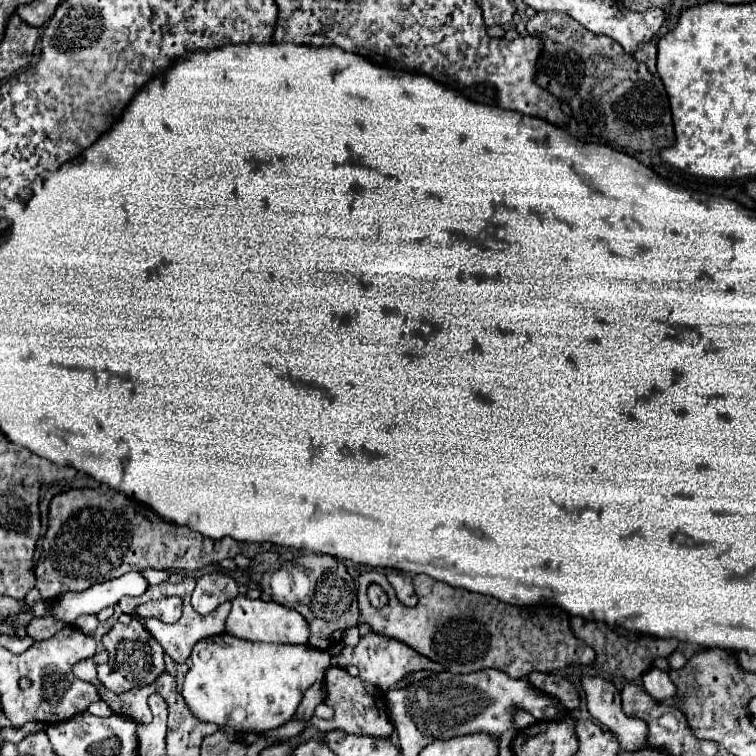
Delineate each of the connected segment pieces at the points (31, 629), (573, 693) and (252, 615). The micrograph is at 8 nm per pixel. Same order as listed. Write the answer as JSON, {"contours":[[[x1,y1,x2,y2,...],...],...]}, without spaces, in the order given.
{"contours":[[[33,618,31,624,27,626,27,636,31,636,33,640,47,640,51,636,55,636,65,624,55,622,53,618]],[[531,672,527,678,529,678,529,684,535,686,539,692,559,700,565,710,575,710,581,704,577,688,571,682,567,682,565,678,561,678,561,676]],[[237,596,233,600,233,608,231,614,227,616,225,622,225,632,243,640,257,640,257,642,277,642,277,644,307,644,309,640,309,628,307,628,307,620,303,620,303,616,299,616,299,612,269,600,249,600,245,596]]]}

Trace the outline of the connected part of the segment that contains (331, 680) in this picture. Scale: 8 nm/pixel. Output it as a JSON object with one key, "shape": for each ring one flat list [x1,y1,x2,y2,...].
{"shape":[[329,666,327,674,325,674,325,704,331,706,335,710,331,720,321,720,321,718,313,718,311,724,317,726,321,732,331,732,331,730,345,730,351,734,359,734,359,736,371,736,371,738,389,738,393,734,393,724,389,722,387,716,387,704,385,704,385,694,375,688,375,686,367,686,365,682,361,682,355,676,349,676,349,672,345,668,339,666]]}

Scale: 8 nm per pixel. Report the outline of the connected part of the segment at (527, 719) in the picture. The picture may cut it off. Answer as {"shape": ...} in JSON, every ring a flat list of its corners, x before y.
{"shape":[[511,708,511,712,515,714,515,726,523,728,523,726,531,726,535,722,535,718,529,712,523,712,519,708]]}

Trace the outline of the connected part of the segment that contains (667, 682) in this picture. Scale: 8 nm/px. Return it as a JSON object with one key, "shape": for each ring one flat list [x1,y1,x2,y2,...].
{"shape":[[651,668,647,674,643,674,643,686,655,700,667,700,677,694,677,688,671,682,669,674,659,668]]}

